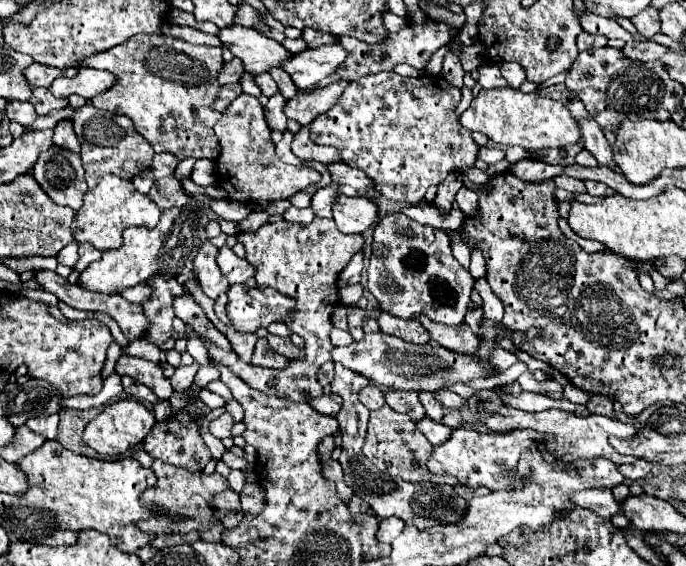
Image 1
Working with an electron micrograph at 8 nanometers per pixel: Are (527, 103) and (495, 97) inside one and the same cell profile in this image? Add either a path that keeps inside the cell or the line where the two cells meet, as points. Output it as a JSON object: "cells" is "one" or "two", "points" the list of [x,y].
{"cells":"one","points":[[510,101]]}

